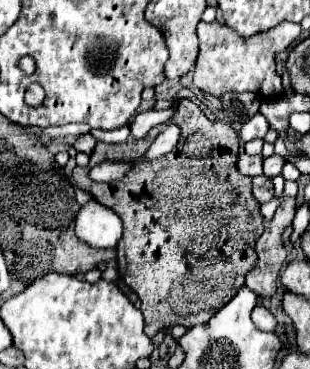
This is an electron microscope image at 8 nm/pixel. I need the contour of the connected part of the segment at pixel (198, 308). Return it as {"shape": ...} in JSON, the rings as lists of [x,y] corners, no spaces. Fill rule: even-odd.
{"shape":[[[180,100],[172,116],[172,122],[182,128],[180,140],[172,152],[156,160],[142,160],[154,138],[160,134],[160,126],[154,126],[142,140],[128,138],[120,144],[98,142],[90,164],[86,168],[74,168],[74,182],[90,192],[98,202],[116,210],[124,218],[124,236],[116,246],[118,272],[122,280],[138,294],[144,314],[144,332],[152,338],[160,330],[168,330],[176,324],[186,328],[200,322],[208,322],[232,296],[244,286],[246,274],[256,264],[256,240],[264,232],[264,218],[260,204],[252,196],[252,178],[236,170],[240,140],[234,128],[226,122],[212,122],[192,100]],[[100,162],[134,162],[120,182],[92,182],[90,170]]]}

